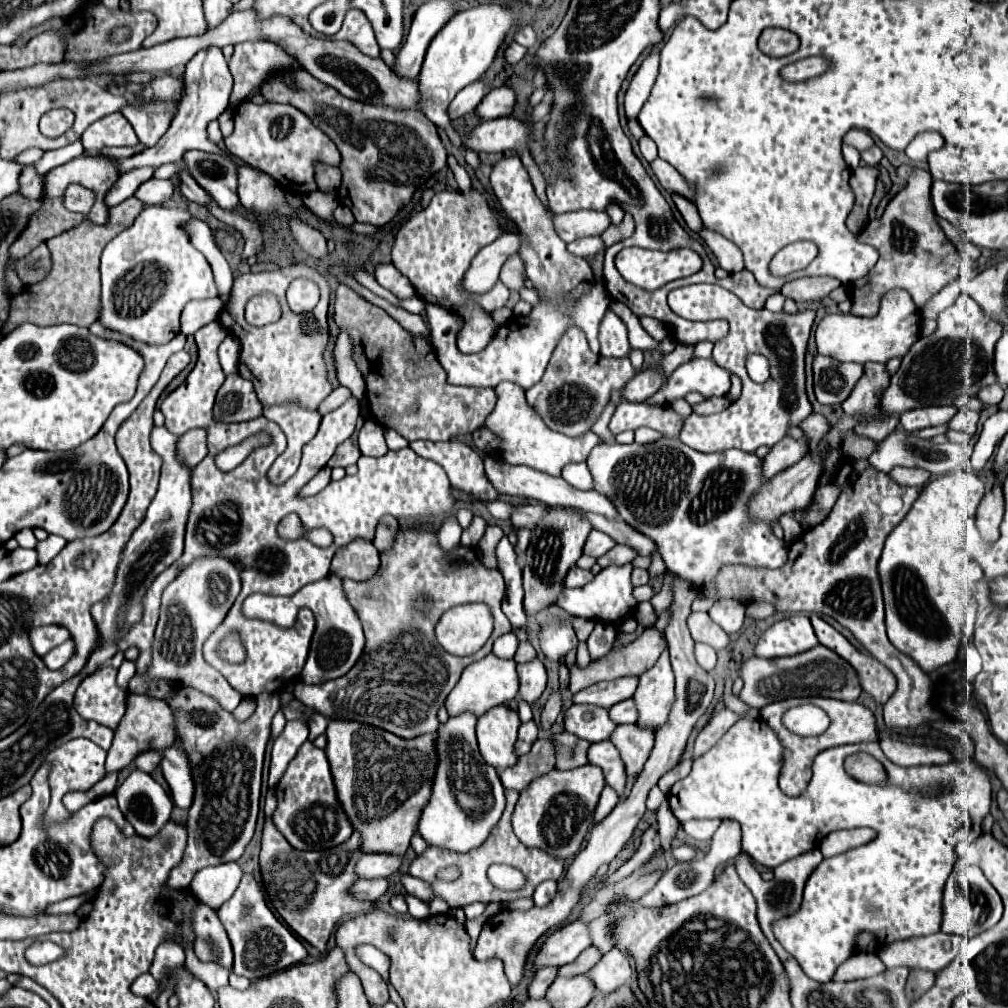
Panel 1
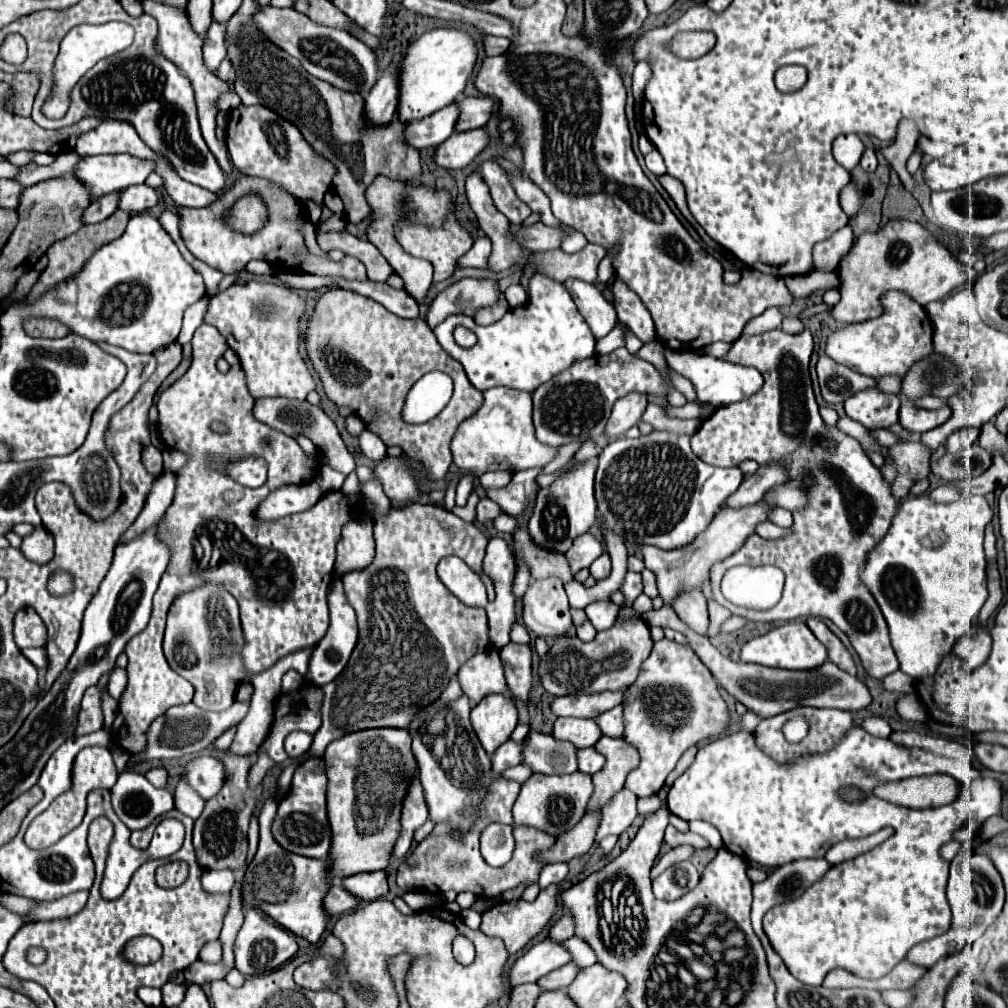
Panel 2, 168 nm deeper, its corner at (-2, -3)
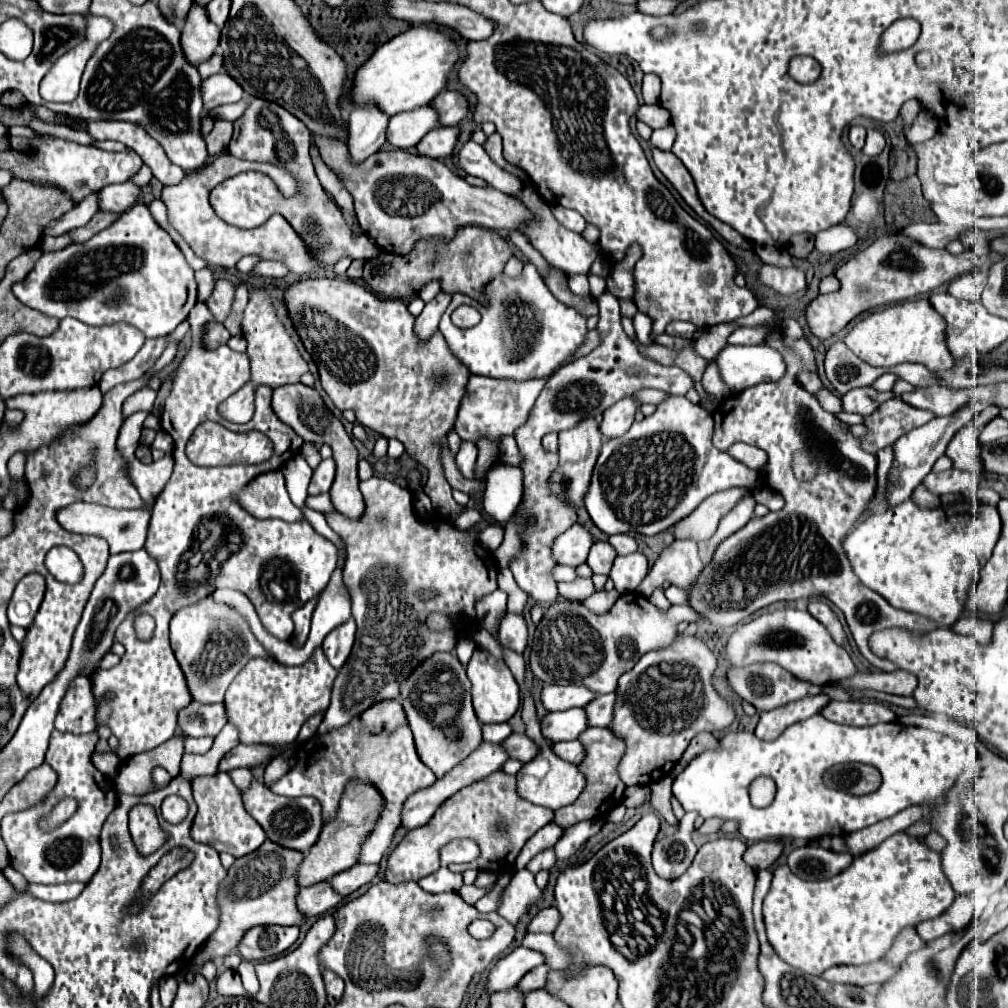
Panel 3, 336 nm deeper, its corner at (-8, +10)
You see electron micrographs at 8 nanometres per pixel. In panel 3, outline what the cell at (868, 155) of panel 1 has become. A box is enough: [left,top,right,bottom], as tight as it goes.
[862,130,884,156]

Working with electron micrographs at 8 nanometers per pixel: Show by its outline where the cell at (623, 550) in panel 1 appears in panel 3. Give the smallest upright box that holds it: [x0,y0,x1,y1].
[586,542,616,576]

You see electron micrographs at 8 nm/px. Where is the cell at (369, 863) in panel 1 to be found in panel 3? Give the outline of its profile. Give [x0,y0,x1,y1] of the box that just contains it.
[330,864,380,896]

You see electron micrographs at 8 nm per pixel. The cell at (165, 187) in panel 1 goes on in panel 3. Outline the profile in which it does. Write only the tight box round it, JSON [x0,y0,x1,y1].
[98,180,142,212]

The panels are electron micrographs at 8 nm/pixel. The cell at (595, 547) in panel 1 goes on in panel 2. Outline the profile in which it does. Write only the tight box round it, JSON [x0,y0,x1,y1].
[564,533,604,573]

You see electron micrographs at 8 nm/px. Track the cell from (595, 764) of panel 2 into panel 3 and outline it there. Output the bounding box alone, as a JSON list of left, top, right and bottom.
[552,740,586,764]

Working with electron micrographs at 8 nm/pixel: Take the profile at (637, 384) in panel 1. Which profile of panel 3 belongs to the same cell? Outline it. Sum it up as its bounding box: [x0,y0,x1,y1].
[600,396,640,438]

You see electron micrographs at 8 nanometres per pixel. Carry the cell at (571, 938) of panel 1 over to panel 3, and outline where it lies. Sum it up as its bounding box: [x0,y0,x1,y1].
[486,946,544,992]

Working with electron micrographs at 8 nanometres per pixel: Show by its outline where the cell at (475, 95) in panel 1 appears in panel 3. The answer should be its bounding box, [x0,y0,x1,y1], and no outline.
[386,106,438,148]

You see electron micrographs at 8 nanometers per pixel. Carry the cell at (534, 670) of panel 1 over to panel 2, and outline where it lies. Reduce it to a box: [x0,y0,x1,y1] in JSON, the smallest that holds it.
[498,643,532,701]

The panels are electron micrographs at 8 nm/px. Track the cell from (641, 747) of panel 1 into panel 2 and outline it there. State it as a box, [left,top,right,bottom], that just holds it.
[586,737,638,813]

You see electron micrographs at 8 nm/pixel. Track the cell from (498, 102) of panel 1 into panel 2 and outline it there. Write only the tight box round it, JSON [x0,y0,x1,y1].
[454,97,494,131]

